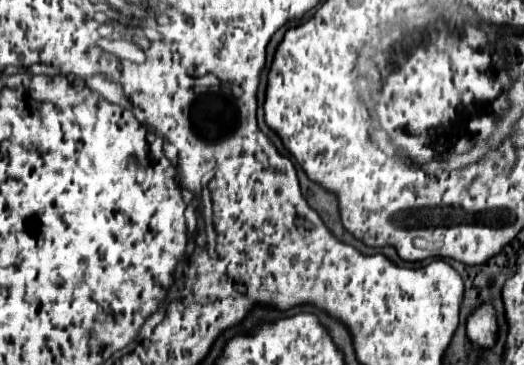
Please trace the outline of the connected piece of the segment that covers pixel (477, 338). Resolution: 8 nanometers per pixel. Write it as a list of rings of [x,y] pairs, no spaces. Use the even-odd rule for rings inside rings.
[[[481,303],[465,323],[467,339],[479,349],[493,349],[497,341],[497,311],[489,303]]]

